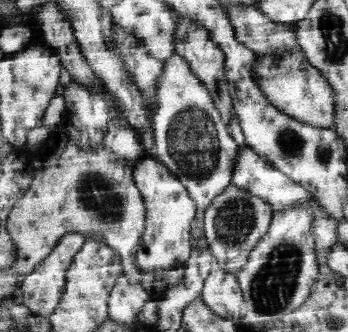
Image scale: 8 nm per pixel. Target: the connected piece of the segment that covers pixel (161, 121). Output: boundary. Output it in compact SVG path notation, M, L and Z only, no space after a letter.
M178 53L164 62L164 73L160 75L157 88L157 106L151 118L155 129L154 157L162 161L184 183L184 186L187 186L188 192L199 208L195 220L199 224L205 224L204 215L210 204L233 182L237 156L241 153L242 146L230 135L228 123L222 118L206 85L194 75L188 61Z

